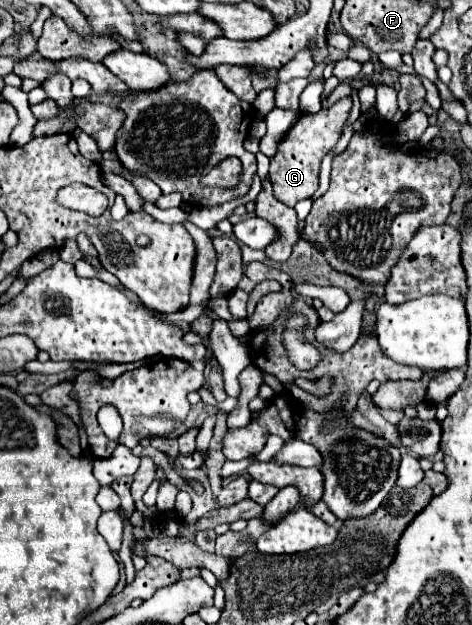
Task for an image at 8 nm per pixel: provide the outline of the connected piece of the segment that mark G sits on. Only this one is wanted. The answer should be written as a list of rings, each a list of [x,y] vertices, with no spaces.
[[[345,97],[329,109],[321,109],[317,115],[301,115],[297,123],[287,131],[279,143],[277,155],[271,159],[271,183],[275,197],[287,207],[295,207],[297,201],[311,197],[319,189],[319,167],[323,157],[339,141],[343,125],[351,111],[351,99]]]

